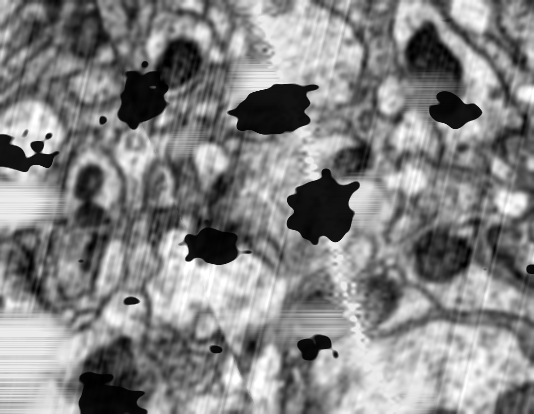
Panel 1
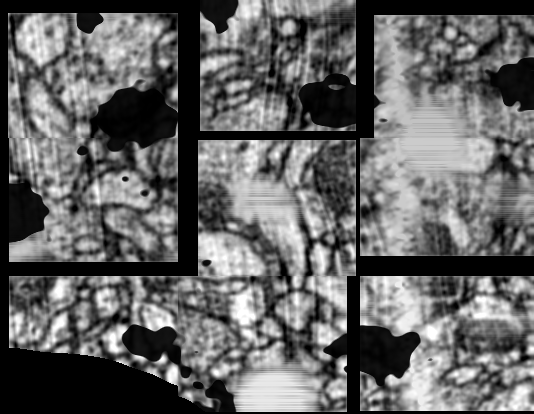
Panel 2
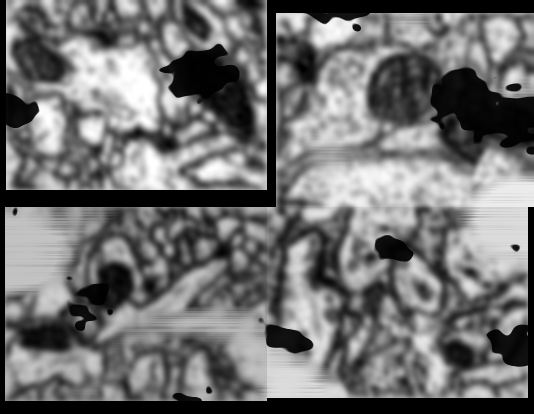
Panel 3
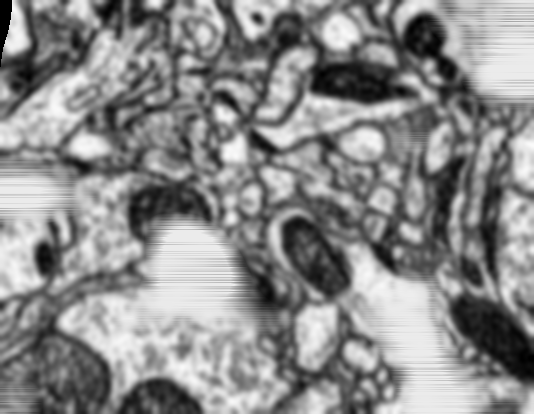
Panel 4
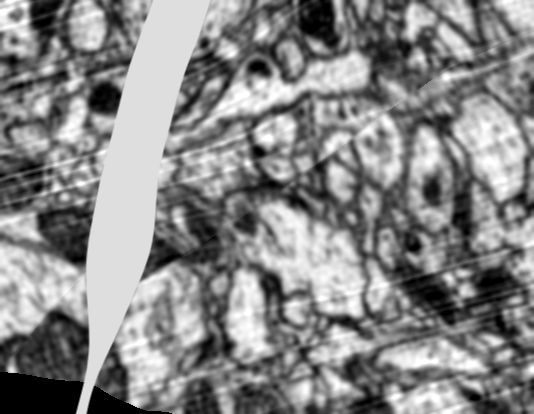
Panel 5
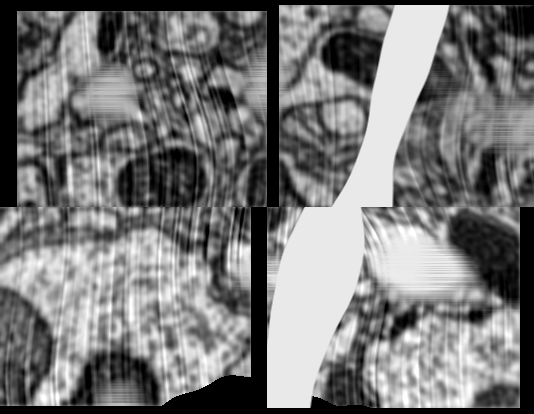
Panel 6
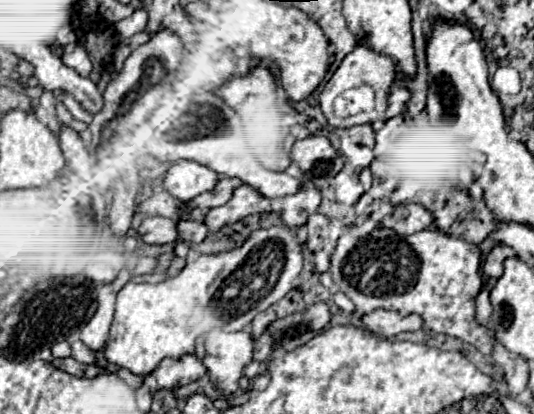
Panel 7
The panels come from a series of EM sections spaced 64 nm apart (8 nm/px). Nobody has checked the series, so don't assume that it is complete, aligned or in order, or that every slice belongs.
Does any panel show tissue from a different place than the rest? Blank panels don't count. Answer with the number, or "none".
2

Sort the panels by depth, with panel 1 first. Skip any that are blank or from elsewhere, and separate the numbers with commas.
1, 5, 3, 4, 7, 6

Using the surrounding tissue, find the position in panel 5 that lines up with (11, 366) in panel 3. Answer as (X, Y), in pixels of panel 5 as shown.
(227, 101)

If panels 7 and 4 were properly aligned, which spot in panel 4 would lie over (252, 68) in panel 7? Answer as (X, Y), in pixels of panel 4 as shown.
(300, 17)

